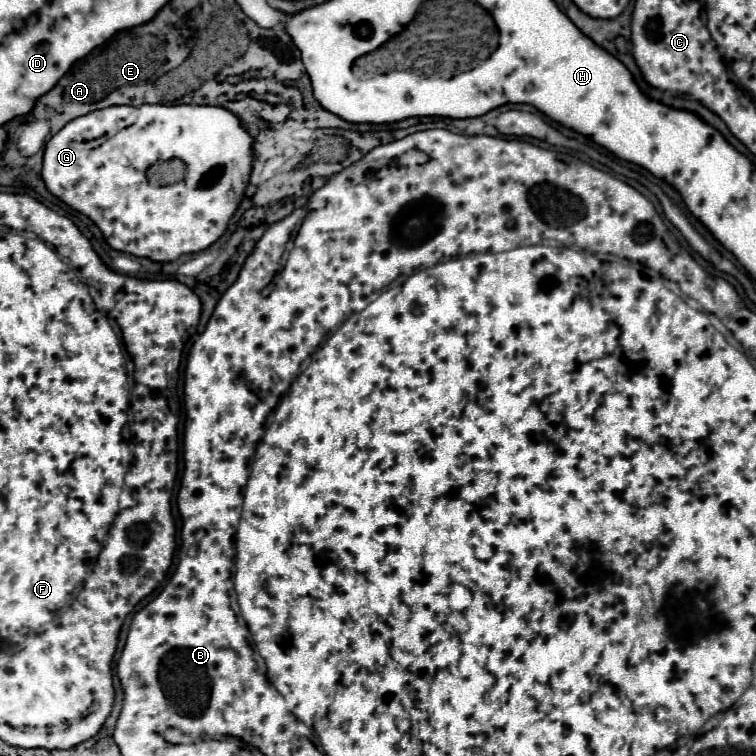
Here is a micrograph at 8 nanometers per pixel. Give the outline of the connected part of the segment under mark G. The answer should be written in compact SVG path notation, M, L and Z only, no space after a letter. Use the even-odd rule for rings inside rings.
M140 105L140 107L106 107L100 111L92 111L88 115L76 117L68 121L48 143L44 149L44 165L42 165L42 179L52 195L56 195L60 201L70 205L72 209L84 213L90 217L100 231L104 233L108 245L116 251L132 253L136 257L148 257L152 261L176 261L180 255L196 253L206 247L210 247L228 227L230 217L234 215L238 203L244 197L248 175L252 169L252 137L246 133L246 129L240 125L238 117L232 115L228 109L222 107L210 107L210 105ZM166 159L182 159L186 163L186 179L180 183L174 183L170 187L150 187L146 179L146 171L156 161Z

